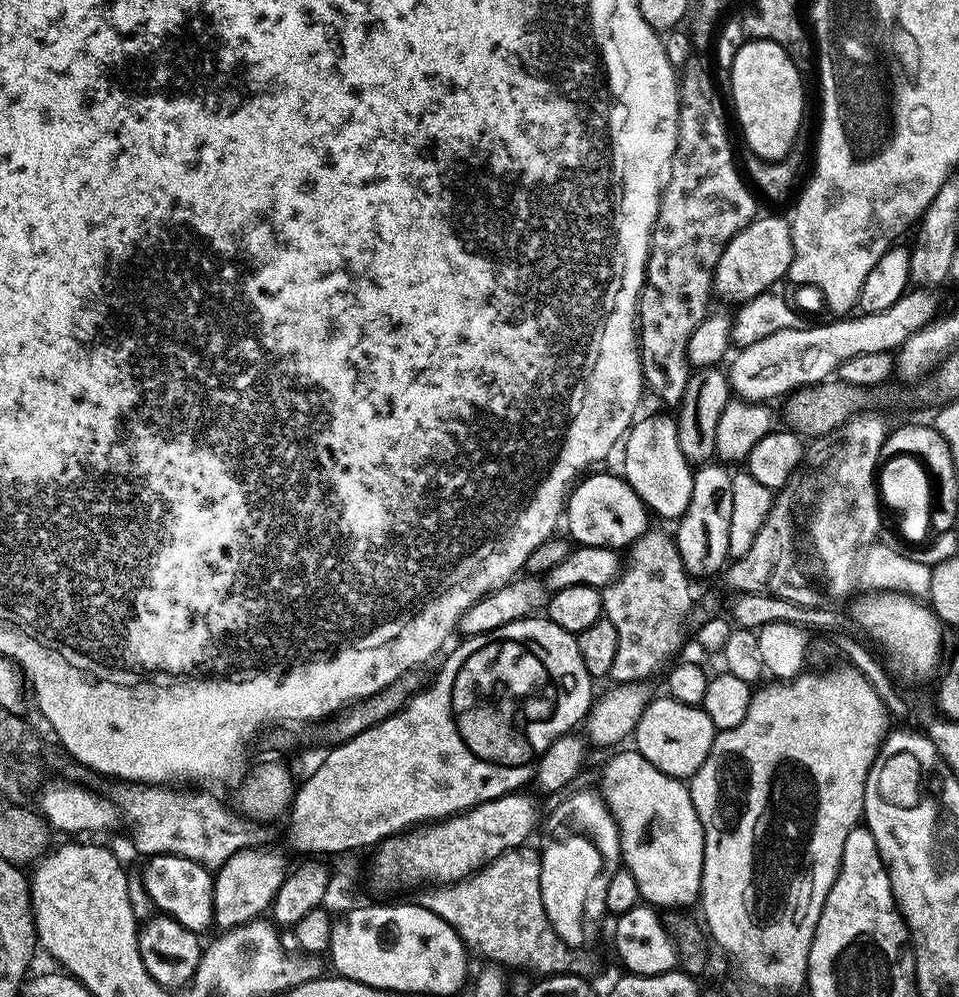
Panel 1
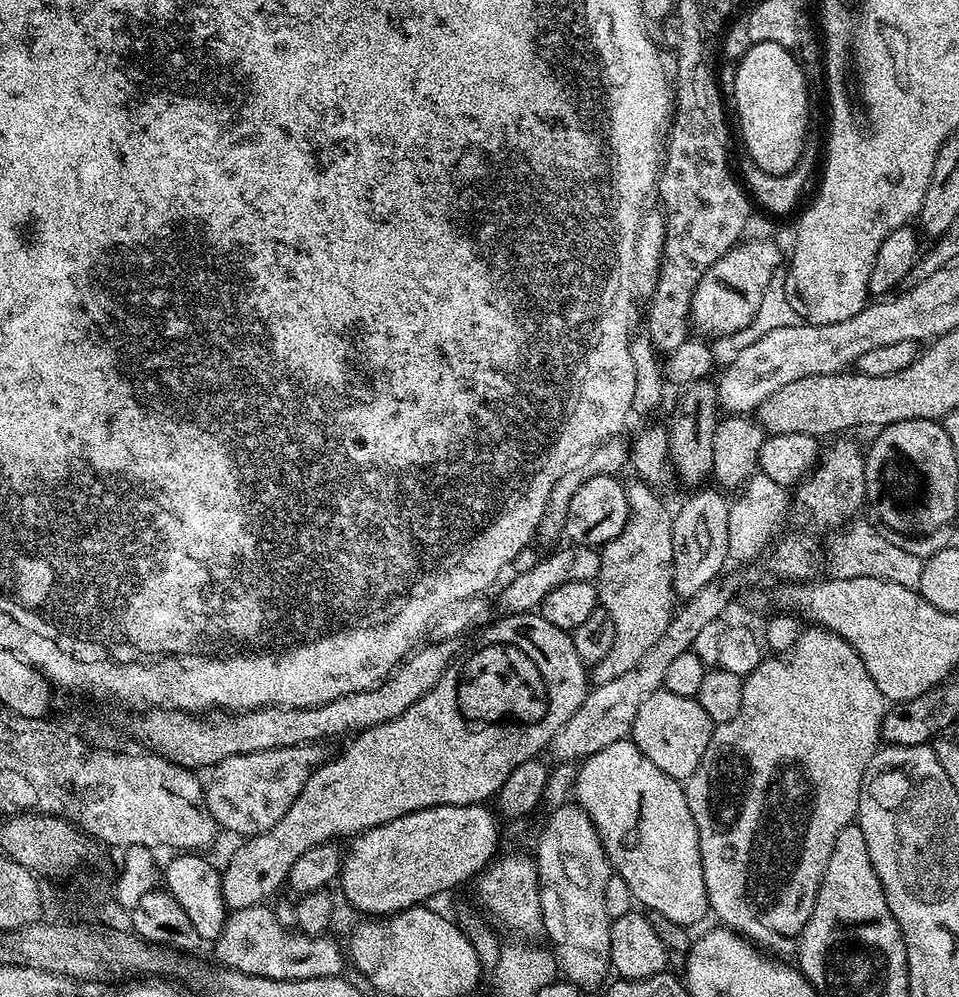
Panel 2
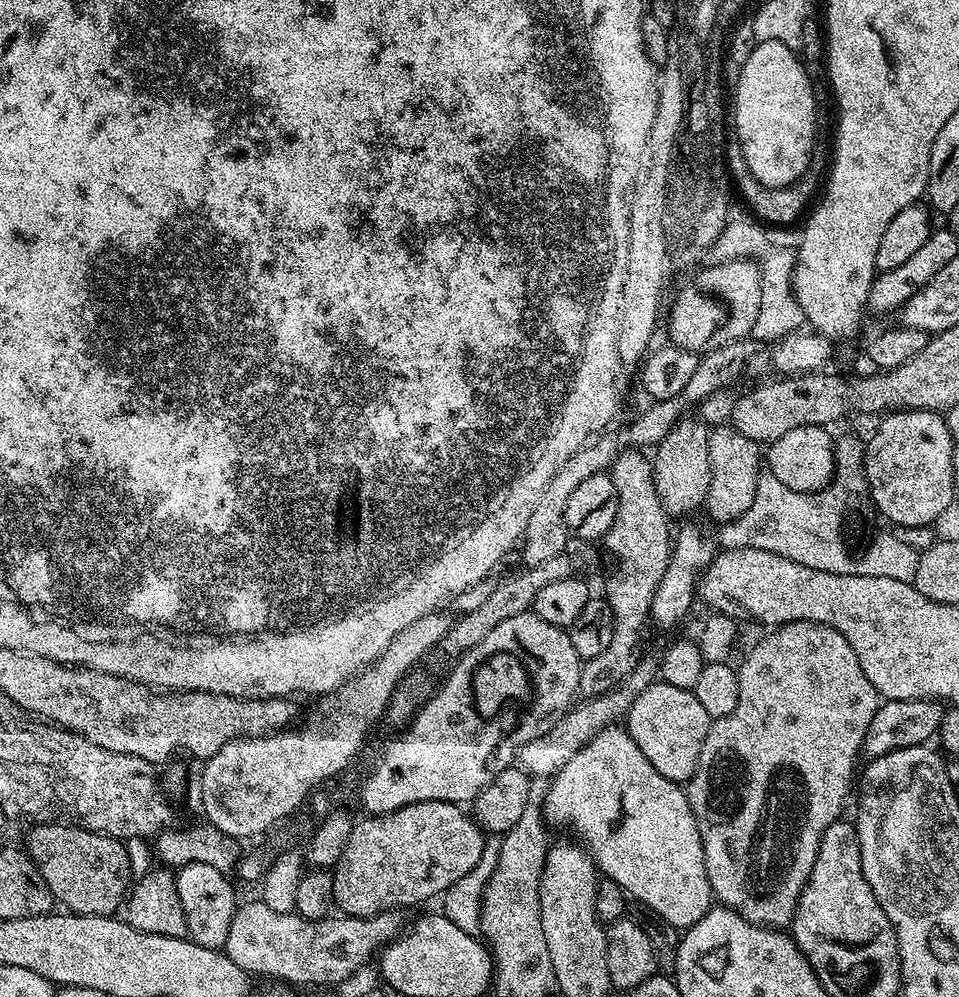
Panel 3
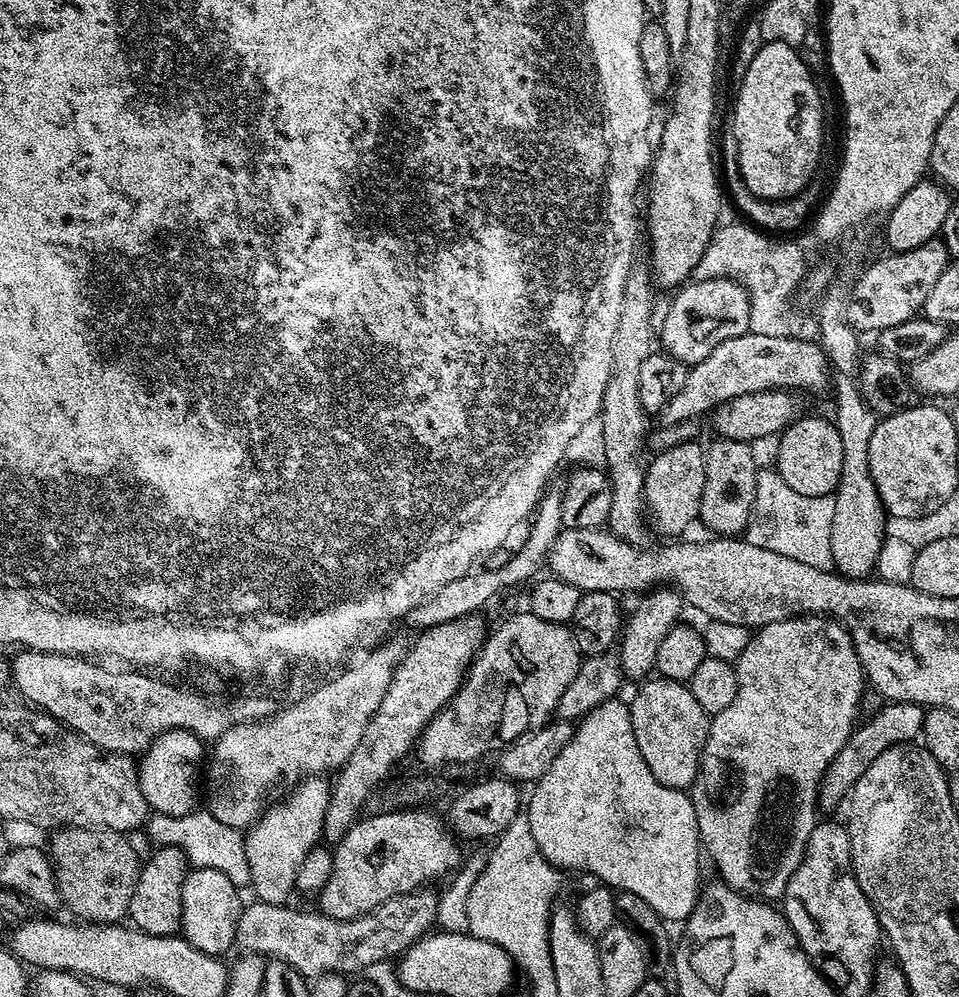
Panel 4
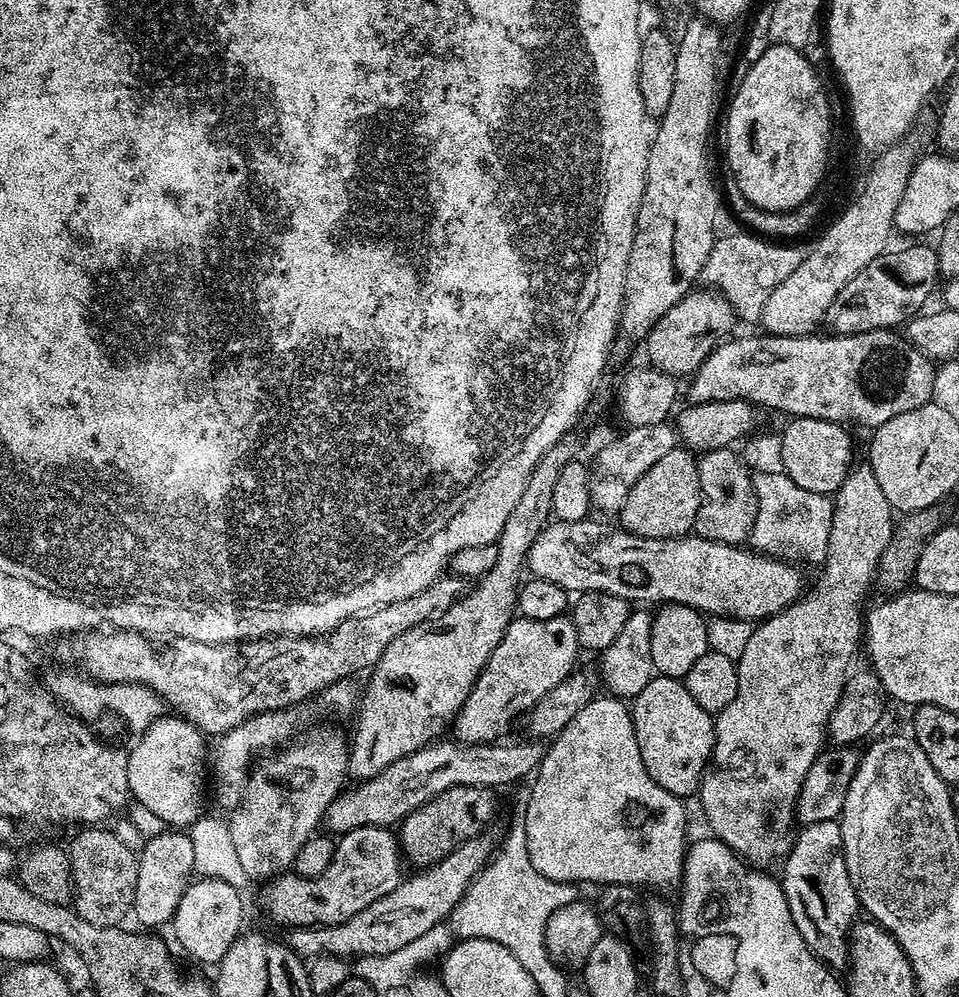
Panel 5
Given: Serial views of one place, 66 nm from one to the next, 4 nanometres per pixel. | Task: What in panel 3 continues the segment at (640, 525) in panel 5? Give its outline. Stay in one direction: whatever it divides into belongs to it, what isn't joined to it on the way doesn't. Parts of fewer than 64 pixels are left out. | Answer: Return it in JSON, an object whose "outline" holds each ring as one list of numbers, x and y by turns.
{"outline":[[688,414,672,427,670,434,666,434,655,449,652,460,654,486,669,517,684,516,705,503,711,480,710,452,707,450,709,431,701,419]]}

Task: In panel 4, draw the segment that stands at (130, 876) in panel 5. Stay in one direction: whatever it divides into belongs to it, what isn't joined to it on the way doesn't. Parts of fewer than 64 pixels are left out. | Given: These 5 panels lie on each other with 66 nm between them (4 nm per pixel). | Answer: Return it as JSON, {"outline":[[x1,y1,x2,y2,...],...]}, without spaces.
{"outline":[[66,828,55,833,50,847,52,869,56,872,56,881,63,907,73,912,75,919,90,924,119,924,128,916,130,898,140,877,141,858,134,854,125,833,111,832,109,828]]}

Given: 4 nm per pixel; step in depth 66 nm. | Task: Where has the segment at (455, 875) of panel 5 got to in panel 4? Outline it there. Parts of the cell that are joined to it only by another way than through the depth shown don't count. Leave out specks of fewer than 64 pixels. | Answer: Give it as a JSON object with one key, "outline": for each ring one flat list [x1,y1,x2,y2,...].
{"outline":[[417,890,382,902,364,916,339,920,319,910,299,912,293,906,251,901,241,909,235,945,251,955,284,961,305,978,327,972,349,974,372,964,392,962,421,936,427,935,436,920,436,896,432,890]]}

